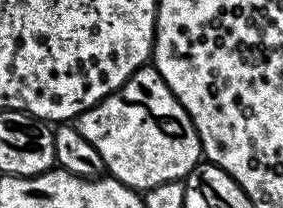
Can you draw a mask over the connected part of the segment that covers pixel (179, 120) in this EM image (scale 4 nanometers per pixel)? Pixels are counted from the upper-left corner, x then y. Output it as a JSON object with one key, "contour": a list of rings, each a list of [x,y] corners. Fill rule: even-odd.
{"contour":[[[152,67],[136,69],[123,88],[104,97],[97,106],[79,118],[79,130],[83,139],[99,153],[104,168],[114,179],[136,191],[159,187],[159,183],[188,178],[189,173],[202,160],[199,135],[187,115],[187,111],[175,99],[171,87],[163,83],[163,75]]]}

